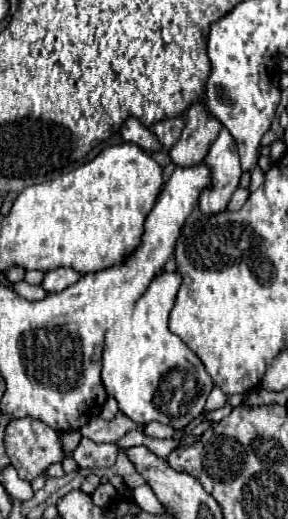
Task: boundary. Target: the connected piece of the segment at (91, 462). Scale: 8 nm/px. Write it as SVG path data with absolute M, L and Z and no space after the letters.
M81 438L77 450L73 452L73 458L79 468L107 468L115 464L117 454L117 444L95 444L89 438Z

